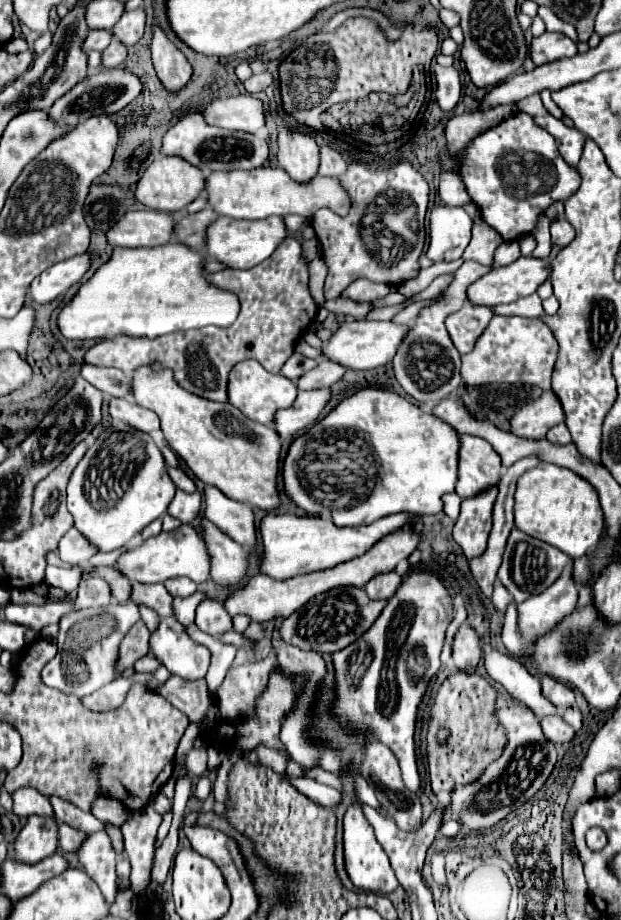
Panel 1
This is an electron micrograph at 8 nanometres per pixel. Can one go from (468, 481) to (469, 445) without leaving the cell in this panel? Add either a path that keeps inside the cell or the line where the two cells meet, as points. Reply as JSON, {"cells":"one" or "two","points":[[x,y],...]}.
{"cells":"one","points":[[465,478]]}

